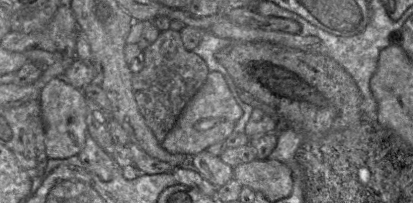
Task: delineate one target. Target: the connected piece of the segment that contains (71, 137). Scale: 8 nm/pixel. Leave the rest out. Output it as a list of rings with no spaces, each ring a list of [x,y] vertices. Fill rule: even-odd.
[[[63,77],[51,79],[41,90],[39,102],[45,126],[45,149],[50,159],[79,156],[88,135],[86,97],[82,90],[67,83]]]

